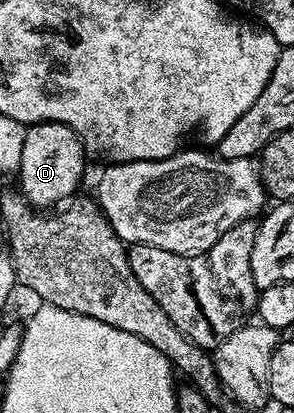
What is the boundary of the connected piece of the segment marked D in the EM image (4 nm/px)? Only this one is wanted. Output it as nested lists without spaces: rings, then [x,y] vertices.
[[[41,122],[30,125],[25,131],[25,142],[21,146],[21,162],[17,173],[18,191],[27,199],[32,208],[54,209],[70,201],[78,193],[75,191],[83,180],[87,160],[89,161],[89,156],[81,138],[68,124]]]

